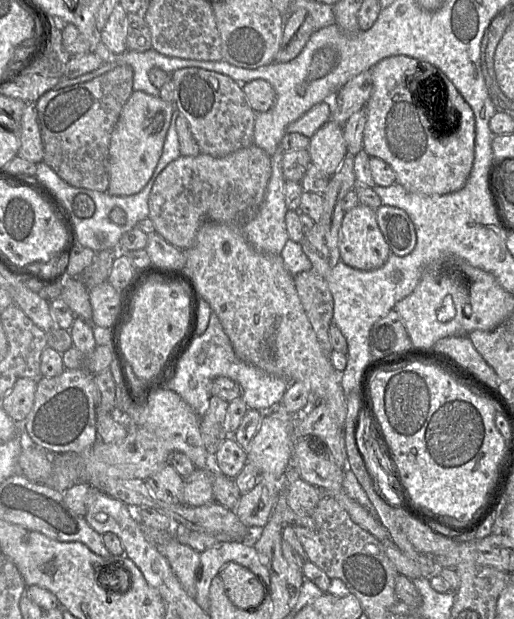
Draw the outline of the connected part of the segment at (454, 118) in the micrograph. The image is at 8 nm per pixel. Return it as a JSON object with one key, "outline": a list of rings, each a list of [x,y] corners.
{"outline":[[[405,55],[384,58],[369,70],[373,89],[364,106],[367,121],[363,134],[363,150],[370,157],[382,159],[389,164],[396,174],[396,183],[409,192],[445,195],[463,188],[474,162],[475,119],[473,110],[451,80],[433,65]]]}

